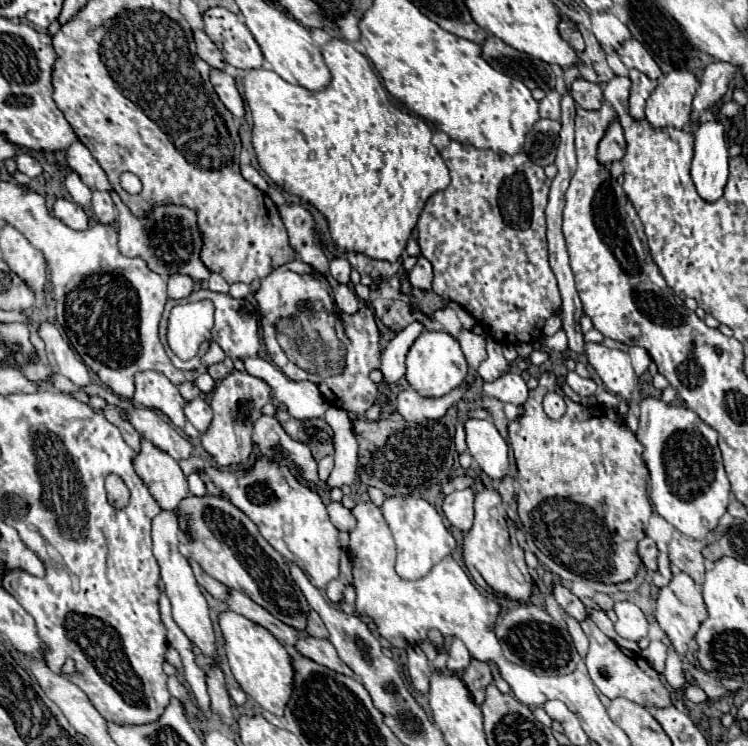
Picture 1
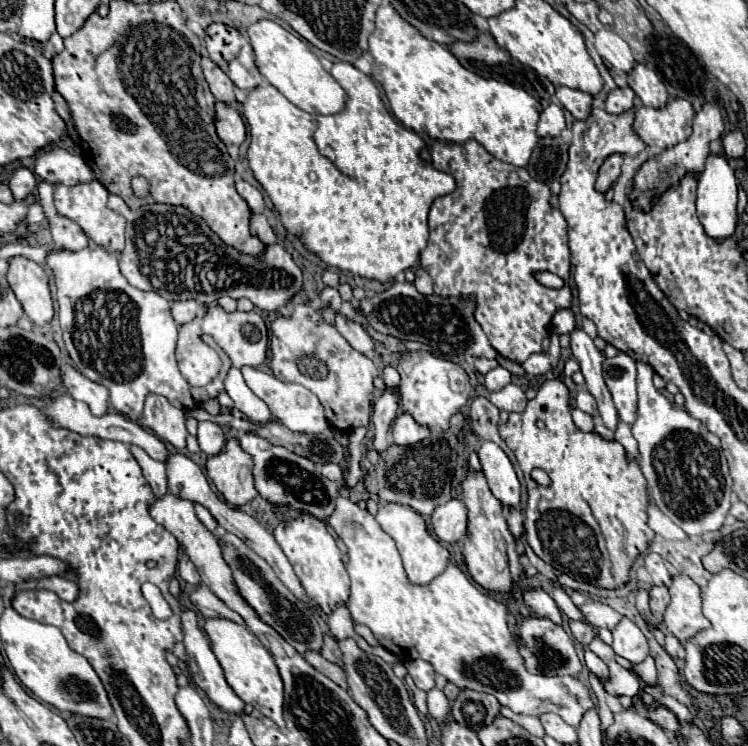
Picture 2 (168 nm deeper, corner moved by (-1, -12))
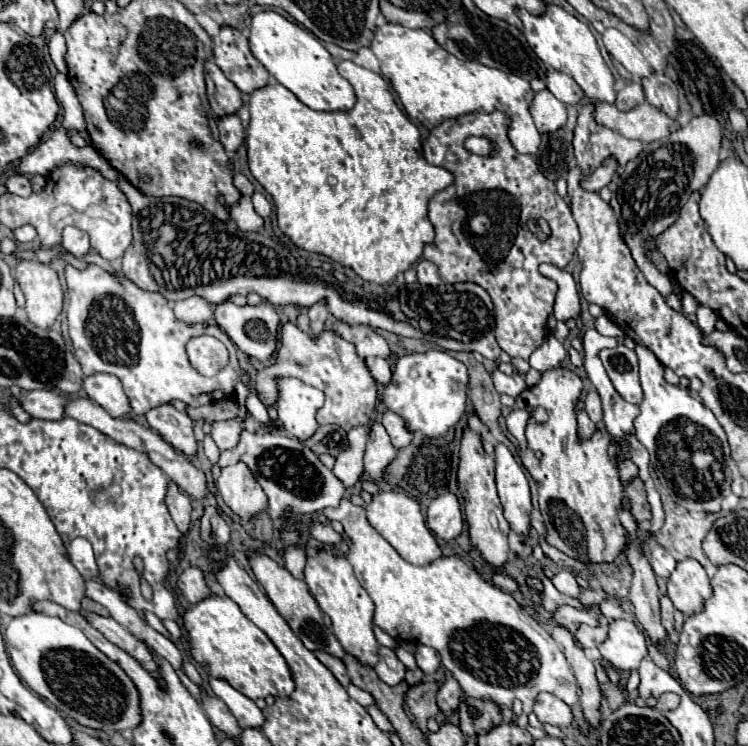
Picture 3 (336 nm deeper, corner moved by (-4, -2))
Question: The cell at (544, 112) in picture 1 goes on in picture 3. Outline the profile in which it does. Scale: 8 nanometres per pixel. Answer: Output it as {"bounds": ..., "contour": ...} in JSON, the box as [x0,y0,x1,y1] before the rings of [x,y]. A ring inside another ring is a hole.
{"bounds":[530,90,566,132],"contour":[[[548,90],[534,96],[530,112],[538,132],[554,132],[566,124],[566,104]]]}

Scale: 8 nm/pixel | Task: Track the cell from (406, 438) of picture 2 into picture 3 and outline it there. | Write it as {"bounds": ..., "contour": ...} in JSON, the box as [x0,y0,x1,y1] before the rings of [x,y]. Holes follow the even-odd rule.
{"bounds":[382,410,414,448],"contour":[[[386,410],[384,416],[382,416],[382,424],[388,430],[388,434],[392,438],[392,444],[396,448],[404,448],[404,446],[408,446],[412,442],[412,436],[414,434],[412,434],[412,430],[408,428],[406,420],[400,414]]]}

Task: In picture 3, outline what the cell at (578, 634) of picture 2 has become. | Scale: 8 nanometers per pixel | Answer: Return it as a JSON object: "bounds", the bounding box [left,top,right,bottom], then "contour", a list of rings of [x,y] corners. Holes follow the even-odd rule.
{"bounds":[574,618,608,648],"contour":[[[602,618],[602,622],[598,626],[594,626],[594,628],[588,626],[588,624],[582,624],[574,636],[584,648],[596,648],[596,646],[600,646],[604,642],[606,634],[608,634],[608,620]]]}

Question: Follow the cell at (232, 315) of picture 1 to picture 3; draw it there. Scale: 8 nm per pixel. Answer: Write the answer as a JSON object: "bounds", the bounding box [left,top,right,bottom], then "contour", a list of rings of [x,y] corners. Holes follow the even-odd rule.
{"bounds":[214,300,278,362],"contour":[[[230,300],[222,302],[214,310],[216,324],[228,334],[228,338],[250,358],[256,358],[260,362],[268,360],[272,352],[276,350],[276,332],[278,332],[278,314],[274,312],[274,306],[270,302],[260,302],[258,306],[236,306]]]}

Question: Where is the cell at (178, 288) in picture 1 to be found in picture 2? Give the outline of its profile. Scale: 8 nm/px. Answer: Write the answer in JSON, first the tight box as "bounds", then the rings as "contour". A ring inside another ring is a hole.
{"bounds":[171,300,199,326],"contour":[[[183,300],[183,302],[175,302],[171,312],[173,312],[173,320],[183,326],[187,322],[191,322],[195,316],[197,316],[197,310],[199,310],[199,304],[195,300]]]}

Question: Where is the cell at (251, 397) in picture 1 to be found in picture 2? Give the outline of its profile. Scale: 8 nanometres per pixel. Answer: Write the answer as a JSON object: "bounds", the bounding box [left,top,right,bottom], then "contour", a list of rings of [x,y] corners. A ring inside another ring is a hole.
{"bounds":[207,440,257,508],"contour":[[[229,440],[225,450],[207,460],[207,474],[225,502],[239,508],[257,496],[253,486],[253,460],[239,446],[239,440]]]}

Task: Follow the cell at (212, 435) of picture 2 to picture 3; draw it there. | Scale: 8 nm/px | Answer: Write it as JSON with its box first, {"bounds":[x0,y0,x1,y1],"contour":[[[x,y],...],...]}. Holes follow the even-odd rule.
{"bounds":[210,416,258,450],"contour":[[[248,416],[244,420],[236,418],[236,420],[226,420],[226,422],[212,422],[210,424],[210,436],[214,438],[214,442],[220,450],[228,450],[228,448],[236,446],[242,430],[256,432],[256,428],[258,428],[258,422],[252,416]]]}

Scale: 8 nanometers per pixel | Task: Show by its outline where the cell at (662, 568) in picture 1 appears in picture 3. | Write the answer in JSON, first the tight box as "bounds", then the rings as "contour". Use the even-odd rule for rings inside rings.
{"bounds":[660,594,676,636],"contour":[[[666,594],[660,596],[660,608],[662,608],[662,624],[666,626],[670,636],[676,636],[676,630],[674,630],[674,606],[672,606],[672,602],[670,602],[670,598]]]}

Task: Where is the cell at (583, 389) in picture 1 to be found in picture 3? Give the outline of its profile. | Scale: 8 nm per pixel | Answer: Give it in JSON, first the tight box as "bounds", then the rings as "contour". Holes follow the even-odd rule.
{"bounds":[584,390,602,422],"contour":[[[596,390],[588,392],[588,396],[584,400],[584,408],[586,408],[586,412],[588,412],[592,422],[600,422],[602,420],[602,404],[600,404],[600,396],[598,396]]]}

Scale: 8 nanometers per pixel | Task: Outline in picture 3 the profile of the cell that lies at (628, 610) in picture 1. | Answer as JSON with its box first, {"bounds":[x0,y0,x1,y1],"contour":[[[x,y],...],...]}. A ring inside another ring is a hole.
{"bounds":[598,620,648,670],"contour":[[[630,620],[610,622],[606,642],[598,648],[602,658],[618,670],[636,670],[648,656],[644,632]]]}

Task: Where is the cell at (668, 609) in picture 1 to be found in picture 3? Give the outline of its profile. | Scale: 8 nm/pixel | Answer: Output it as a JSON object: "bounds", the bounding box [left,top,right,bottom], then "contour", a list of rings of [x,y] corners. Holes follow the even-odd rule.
{"bounds":[668,558,712,616],"contour":[[[688,558],[676,564],[676,570],[668,578],[668,598],[686,616],[698,614],[704,610],[704,600],[712,596],[710,580],[704,568]]]}

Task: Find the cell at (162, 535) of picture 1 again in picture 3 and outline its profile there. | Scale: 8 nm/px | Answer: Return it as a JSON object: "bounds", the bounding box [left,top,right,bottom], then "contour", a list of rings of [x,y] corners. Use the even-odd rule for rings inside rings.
{"bounds":[208,676,264,728],"contour":[[[208,676],[208,684],[212,688],[212,692],[230,708],[230,712],[234,714],[234,718],[238,720],[238,724],[242,728],[248,726],[256,726],[260,728],[264,722],[262,710],[254,704],[254,700],[250,700],[248,696],[244,696],[242,692],[238,692],[236,688],[232,688],[226,680],[222,678],[212,678]]]}

